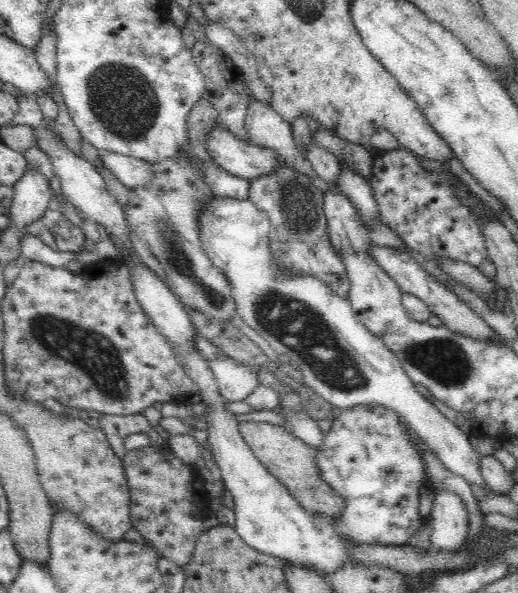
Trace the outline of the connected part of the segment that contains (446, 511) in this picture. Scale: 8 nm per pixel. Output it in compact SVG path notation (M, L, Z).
M432 489L429 518L433 548L460 549L467 543L469 516L462 499L451 490Z

